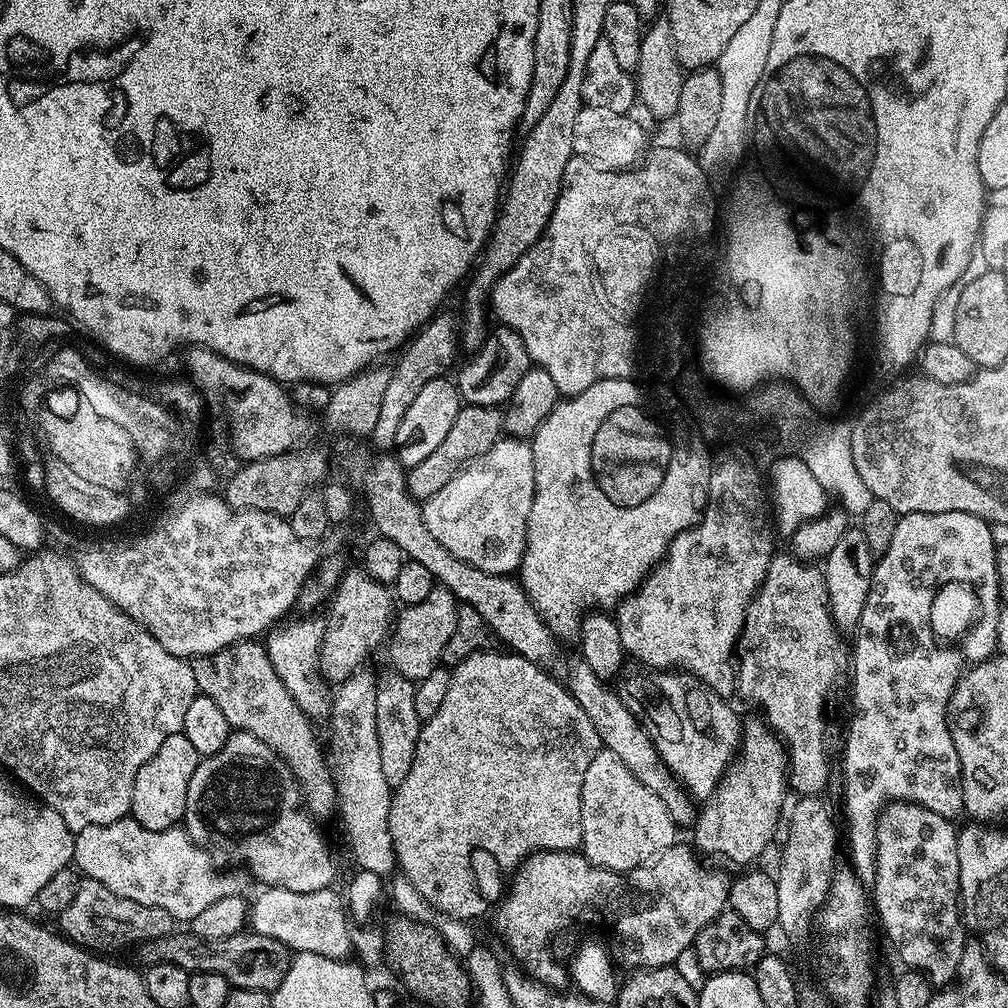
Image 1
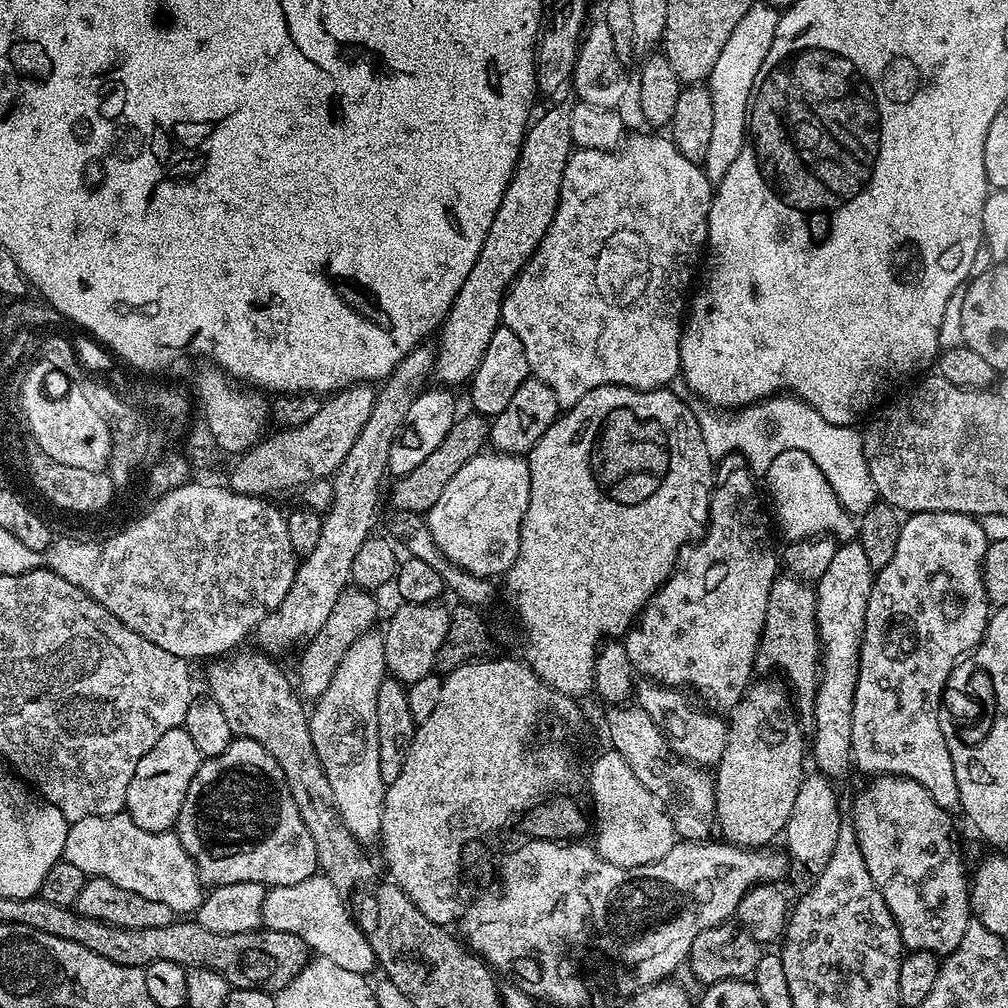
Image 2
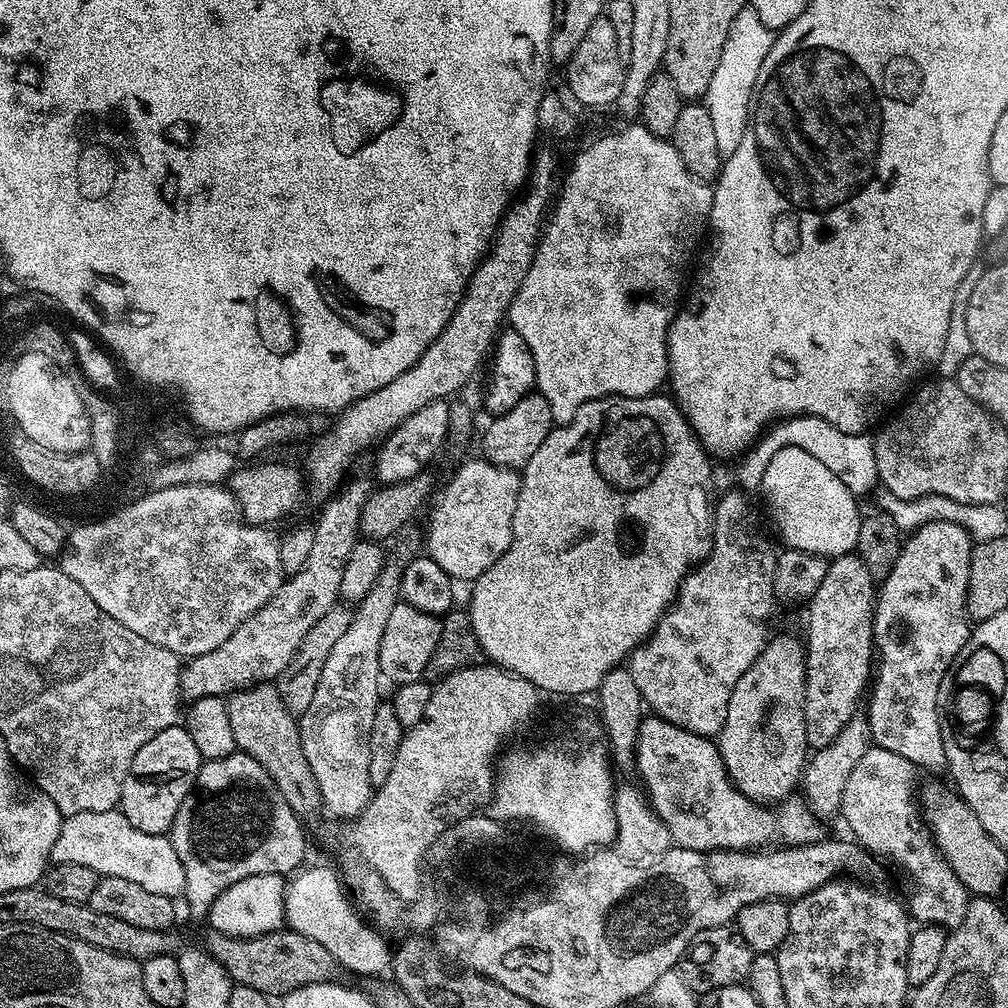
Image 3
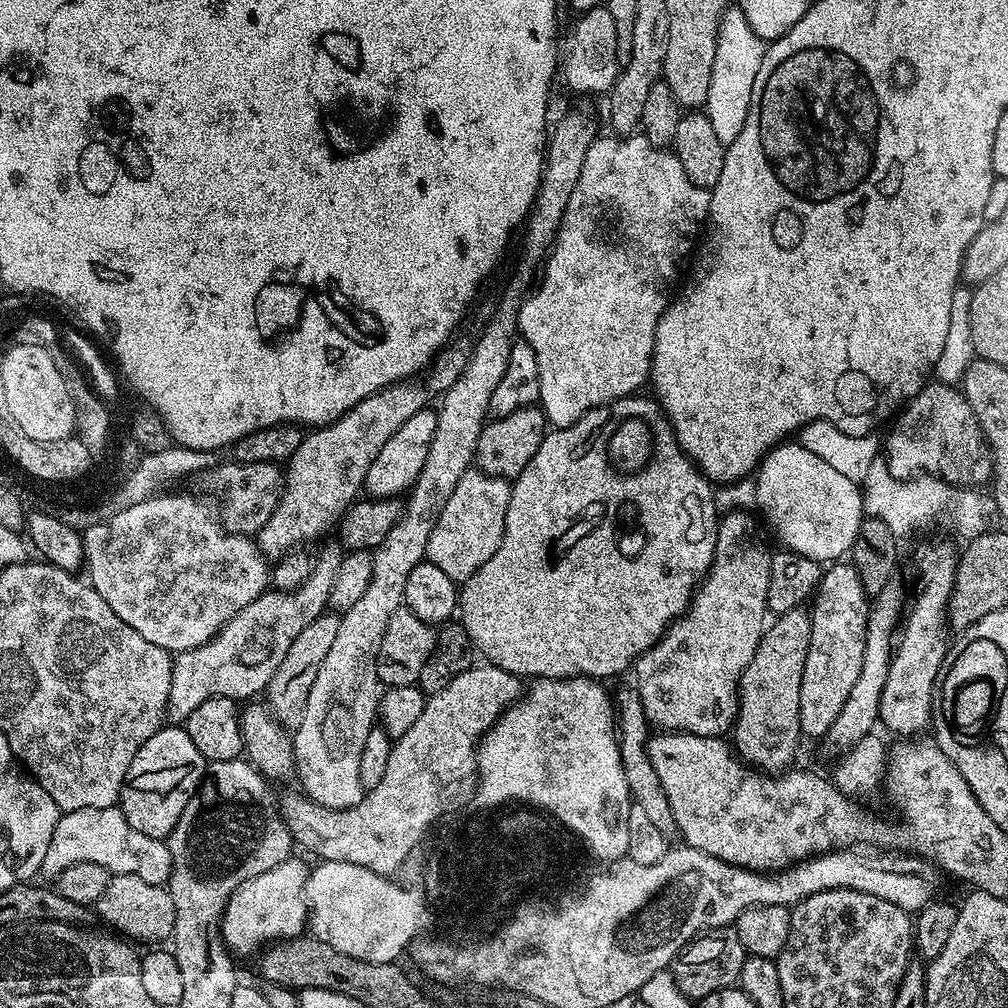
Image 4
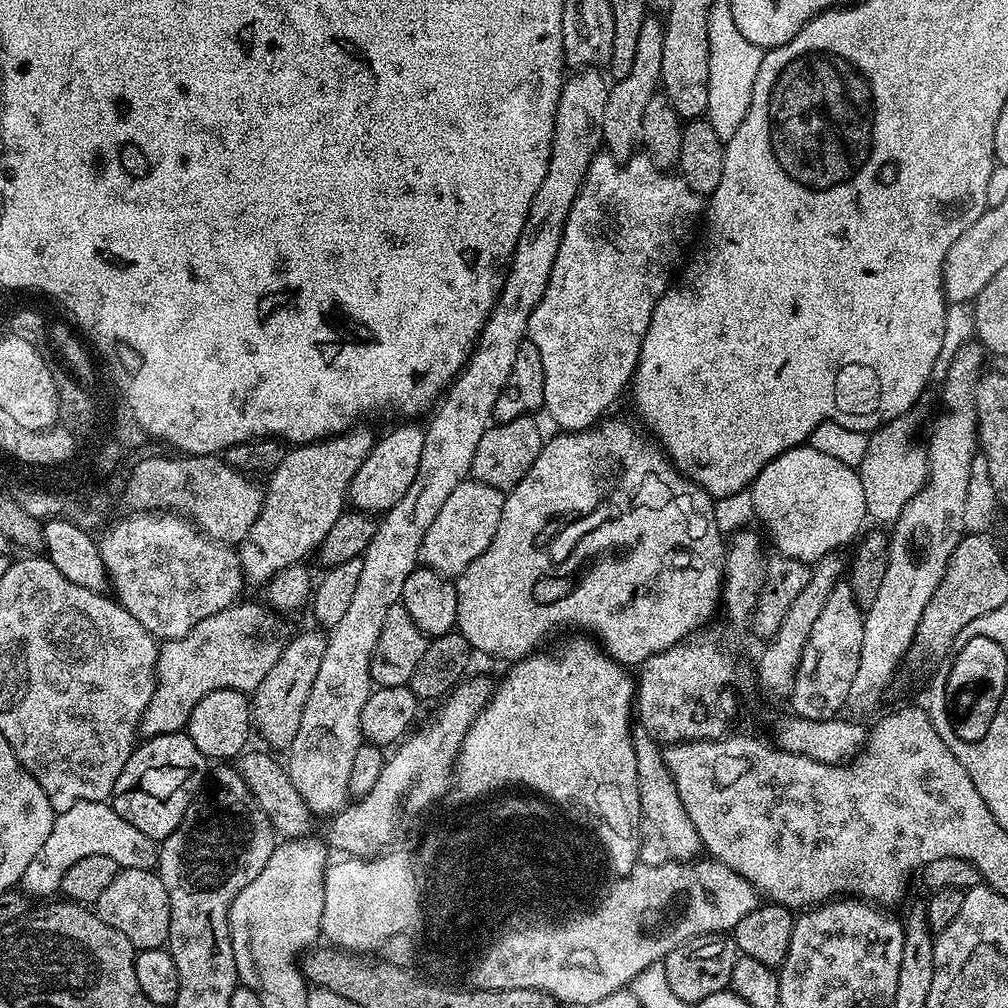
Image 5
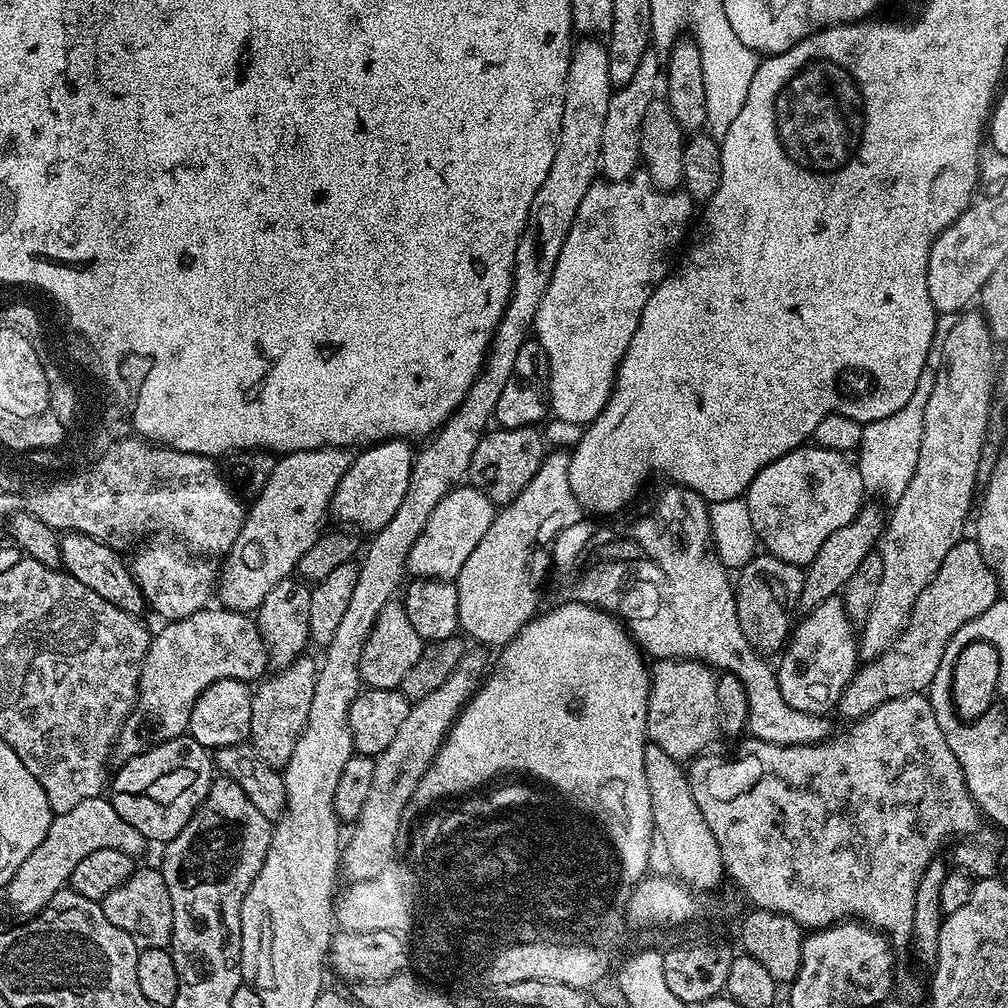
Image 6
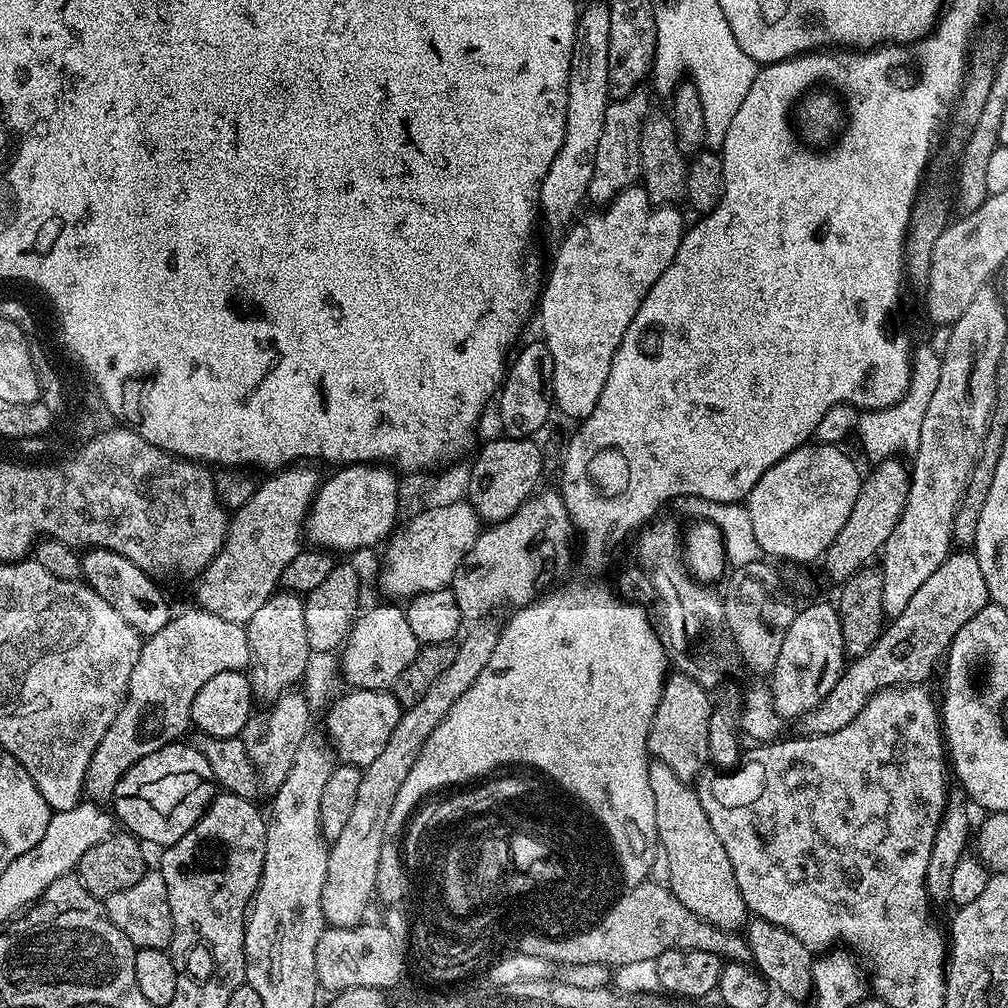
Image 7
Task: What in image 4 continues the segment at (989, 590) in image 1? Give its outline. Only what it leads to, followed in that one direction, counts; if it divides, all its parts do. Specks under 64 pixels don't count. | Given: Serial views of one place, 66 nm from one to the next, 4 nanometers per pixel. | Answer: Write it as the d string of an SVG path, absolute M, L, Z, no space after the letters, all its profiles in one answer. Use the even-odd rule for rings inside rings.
M936 540L933 544L924 544L916 556L920 566L920 585L916 588L916 597L911 597L906 608L906 615L902 620L902 627L898 632L898 639L894 644L890 674L886 676L886 686L882 686L882 702L880 703L880 720L892 732L897 732L897 737L912 738L923 728L927 729L932 723L932 709L934 697L938 692L940 667L944 665L944 658L948 655L950 647L950 617L948 615L948 599L952 597L952 587L956 577L956 562L958 548L947 544L944 540Z

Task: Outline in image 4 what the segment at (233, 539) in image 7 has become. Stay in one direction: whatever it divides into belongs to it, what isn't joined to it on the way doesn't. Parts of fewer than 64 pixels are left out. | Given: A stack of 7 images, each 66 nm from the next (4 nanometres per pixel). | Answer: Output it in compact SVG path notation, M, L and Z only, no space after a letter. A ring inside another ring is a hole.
M456 343L440 349L422 378L409 378L378 390L362 398L362 402L333 424L317 427L305 435L302 446L298 446L288 459L274 514L270 514L266 526L254 536L266 557L281 558L293 549L308 546L311 540L326 535L339 525L344 513L361 495L374 458L378 458L394 430L398 430L406 418L414 418L418 410L429 407L431 396L443 397L444 392L458 382L462 370L466 370L469 349Z

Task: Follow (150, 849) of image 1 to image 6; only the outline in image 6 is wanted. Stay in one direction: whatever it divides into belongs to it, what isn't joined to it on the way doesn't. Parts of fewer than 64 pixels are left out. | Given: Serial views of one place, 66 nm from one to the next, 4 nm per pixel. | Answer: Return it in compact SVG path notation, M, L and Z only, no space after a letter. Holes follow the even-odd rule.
M103 795L94 798L86 798L86 802L78 802L74 810L61 812L53 819L50 830L46 838L42 838L42 846L18 866L14 878L10 878L6 895L8 904L20 915L20 918L35 916L36 913L44 909L58 894L60 888L65 887L71 881L74 874L74 866L86 858L86 854L94 854L94 850L122 850L133 858L146 847L146 841L118 810L114 810L111 799Z

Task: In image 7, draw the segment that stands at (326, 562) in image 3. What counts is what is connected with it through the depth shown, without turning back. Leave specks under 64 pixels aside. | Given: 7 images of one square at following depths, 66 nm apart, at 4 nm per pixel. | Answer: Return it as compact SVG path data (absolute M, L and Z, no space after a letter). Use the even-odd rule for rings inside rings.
M192 606L189 612L173 615L158 634L147 637L140 645L138 662L134 662L134 674L130 674L128 693L124 704L118 710L114 722L110 722L110 730L98 744L94 758L90 760L87 770L86 792L93 801L111 801L118 782L146 754L154 754L154 750L162 750L162 746L177 743L180 736L192 724L192 707L198 690L214 678L214 674L222 674L222 670L243 672L249 667L252 655L250 642L247 640L245 625L226 622L226 618L218 618L218 614L210 614L205 608Z

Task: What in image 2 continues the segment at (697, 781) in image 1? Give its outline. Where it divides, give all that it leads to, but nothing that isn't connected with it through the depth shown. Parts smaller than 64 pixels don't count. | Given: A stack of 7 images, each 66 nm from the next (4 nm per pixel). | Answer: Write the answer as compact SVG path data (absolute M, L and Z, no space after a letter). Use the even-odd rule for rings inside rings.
M644 678L635 685L634 700L639 708L650 714L650 718L654 718L676 755L683 756L697 766L712 766L720 759L722 750L726 750L728 725L725 717L709 710L695 695L670 688L667 684L657 684L651 678Z

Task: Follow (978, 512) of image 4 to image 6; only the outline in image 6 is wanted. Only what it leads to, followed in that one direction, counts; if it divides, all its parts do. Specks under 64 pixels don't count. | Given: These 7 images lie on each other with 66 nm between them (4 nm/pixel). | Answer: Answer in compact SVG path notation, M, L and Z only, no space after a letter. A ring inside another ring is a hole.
M925 369L910 401L898 413L876 422L864 425L862 442L857 451L856 465L862 475L862 484L867 493L880 494L895 502L908 489L910 478L917 469L921 454L922 423L926 405L934 392L937 375L931 369Z

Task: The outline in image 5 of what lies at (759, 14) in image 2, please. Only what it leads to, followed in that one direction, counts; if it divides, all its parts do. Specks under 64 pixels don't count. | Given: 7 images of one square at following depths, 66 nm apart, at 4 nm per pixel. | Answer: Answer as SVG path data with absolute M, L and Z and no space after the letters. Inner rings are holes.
M726 2L713 3L708 15L708 38L710 82L706 118L714 126L718 138L727 142L734 138L734 130L742 126L742 118L746 118L746 110L750 110L754 78L758 78L758 66L762 66L764 52L758 46L754 46L754 42L738 34L738 26L734 26L734 14Z

